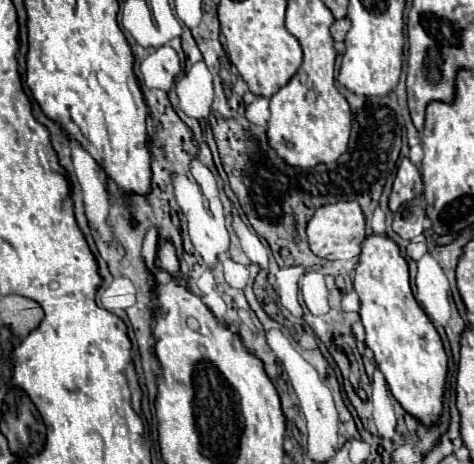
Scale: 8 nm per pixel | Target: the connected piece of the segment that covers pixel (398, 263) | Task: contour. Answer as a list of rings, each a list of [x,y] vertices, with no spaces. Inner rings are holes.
[[[371,235],[363,241],[353,287],[361,299],[365,345],[373,351],[391,395],[421,425],[437,425],[443,413],[447,355],[431,319],[423,313],[409,287],[409,267],[389,237]]]

